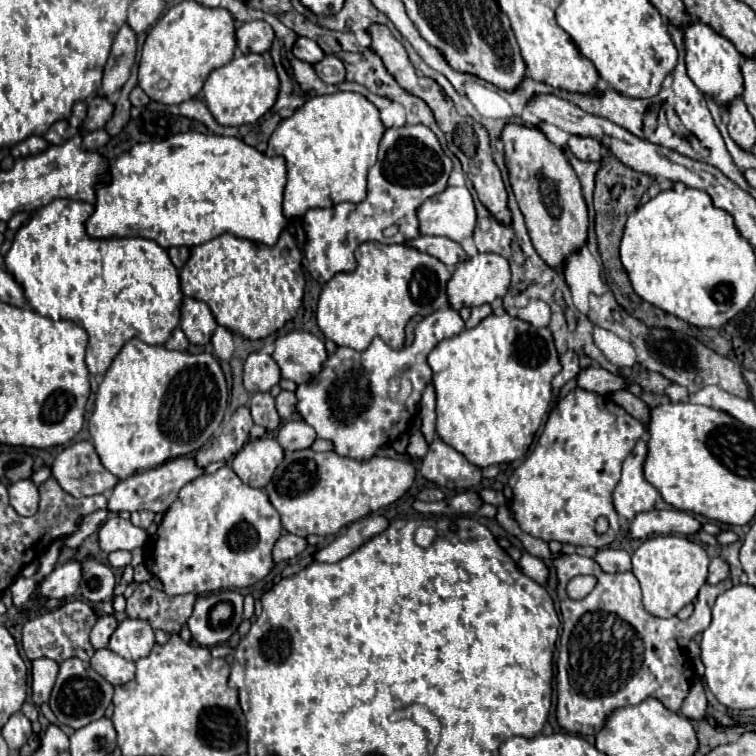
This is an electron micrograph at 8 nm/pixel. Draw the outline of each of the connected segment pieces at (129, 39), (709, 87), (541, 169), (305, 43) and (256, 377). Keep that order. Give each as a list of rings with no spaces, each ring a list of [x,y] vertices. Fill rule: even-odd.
[[[124,24],[114,38],[112,52],[104,68],[104,80],[102,80],[100,94],[112,96],[116,90],[120,90],[130,78],[134,60],[136,60],[136,34],[128,24]]]
[[[690,20],[682,28],[682,32],[684,32],[684,46],[686,46],[684,60],[686,60],[688,76],[692,78],[692,82],[698,86],[702,94],[712,96],[724,108],[724,102],[740,96],[740,86],[742,86],[740,52],[734,48],[730,40],[726,40],[712,26],[700,20]]]
[[[506,124],[502,128],[500,140],[504,142],[504,160],[506,160],[506,168],[508,168],[508,176],[510,176],[510,186],[518,200],[520,212],[524,214],[524,222],[526,222],[530,240],[536,246],[536,252],[540,254],[540,258],[548,266],[560,270],[566,256],[570,252],[576,252],[578,248],[582,248],[586,244],[586,236],[588,236],[588,208],[582,198],[580,180],[578,180],[576,172],[572,170],[564,152],[556,144],[552,144],[546,138],[546,134],[540,132],[538,128],[526,128],[522,124]]]
[[[298,38],[296,40],[296,46],[292,48],[292,54],[296,54],[296,58],[308,62],[308,64],[316,64],[320,62],[326,54],[320,50],[320,46],[310,40],[310,38]]]
[[[252,352],[244,362],[244,388],[250,394],[270,392],[280,382],[280,368],[270,354]]]

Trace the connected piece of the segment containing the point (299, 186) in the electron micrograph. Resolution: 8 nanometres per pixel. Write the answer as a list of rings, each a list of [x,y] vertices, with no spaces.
[[[356,92],[314,96],[290,118],[282,120],[268,140],[266,154],[286,158],[288,184],[284,190],[284,216],[302,218],[310,208],[362,202],[366,198],[366,172],[376,162],[382,134],[384,124],[378,108]]]

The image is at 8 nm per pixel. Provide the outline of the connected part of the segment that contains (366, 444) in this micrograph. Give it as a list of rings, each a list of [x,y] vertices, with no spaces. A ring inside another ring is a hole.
[[[444,306],[438,312],[426,316],[422,322],[418,322],[416,332],[414,332],[414,342],[408,348],[392,350],[380,338],[374,338],[372,344],[364,352],[356,352],[356,350],[350,350],[350,348],[338,348],[336,356],[332,356],[332,358],[338,358],[338,364],[328,362],[326,370],[316,380],[298,386],[298,390],[296,390],[298,406],[296,408],[298,408],[300,416],[316,430],[318,438],[326,438],[326,440],[334,442],[334,450],[340,456],[348,456],[348,458],[354,458],[354,460],[368,460],[376,454],[378,448],[382,448],[388,442],[394,442],[398,436],[408,432],[408,428],[412,424],[412,418],[416,416],[420,396],[422,396],[426,384],[432,380],[432,370],[426,362],[428,352],[440,340],[452,338],[452,336],[460,334],[462,330],[464,330],[464,320],[460,318],[458,310],[454,310],[450,306]],[[402,376],[410,380],[412,392],[404,402],[398,402],[396,396],[398,396],[400,386],[398,386],[396,378],[402,378]]]

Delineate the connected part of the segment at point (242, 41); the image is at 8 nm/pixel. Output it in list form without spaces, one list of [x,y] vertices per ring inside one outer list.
[[[264,20],[246,22],[238,28],[236,38],[238,38],[238,48],[242,50],[242,54],[250,54],[250,52],[262,54],[270,50],[274,40],[274,30]]]

